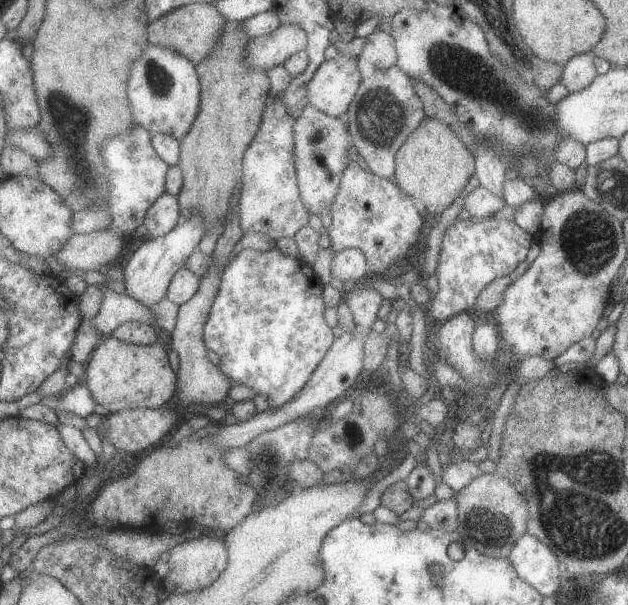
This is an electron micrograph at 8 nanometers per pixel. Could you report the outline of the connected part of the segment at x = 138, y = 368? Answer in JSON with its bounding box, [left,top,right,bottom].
[85,321,178,412]

